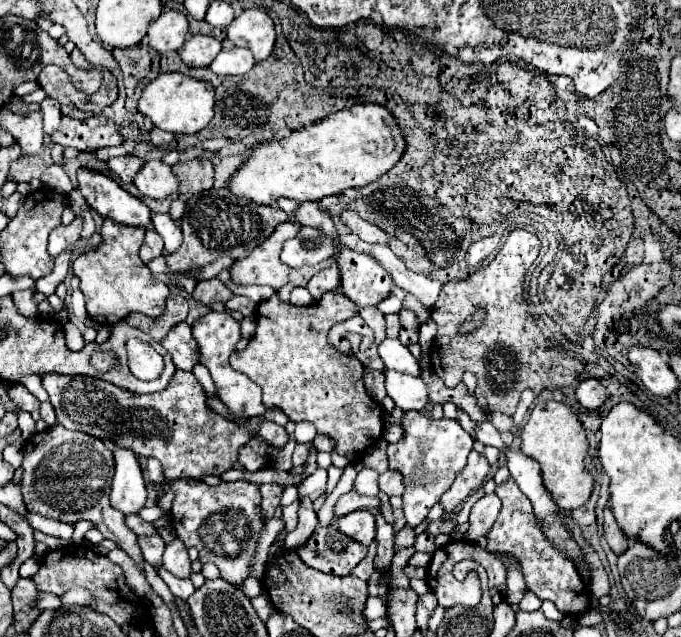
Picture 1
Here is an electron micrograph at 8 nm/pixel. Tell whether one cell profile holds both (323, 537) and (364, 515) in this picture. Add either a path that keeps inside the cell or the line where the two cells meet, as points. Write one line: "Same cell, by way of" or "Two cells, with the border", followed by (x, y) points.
Two cells, with the border (335, 524), (342, 534), (367, 547)

